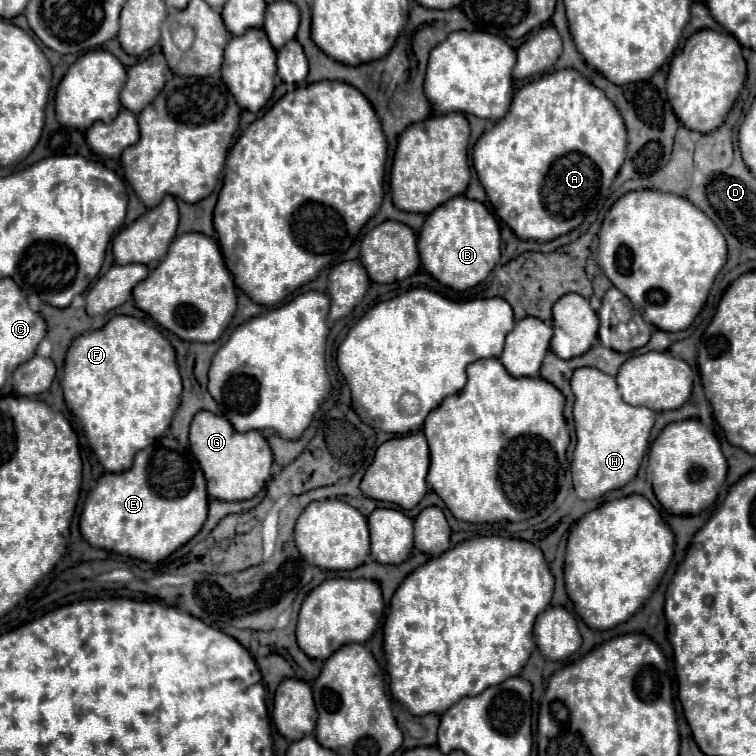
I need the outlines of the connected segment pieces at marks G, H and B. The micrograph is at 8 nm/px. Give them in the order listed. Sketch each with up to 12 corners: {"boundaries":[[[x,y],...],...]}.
{"boundaries":[[[201,410],[191,452],[219,500],[253,498],[271,478],[261,432]],[[597,368],[571,378],[579,498],[635,478],[655,412]],[[477,200],[437,206],[418,233],[421,265],[453,290],[483,282],[501,227]]]}

